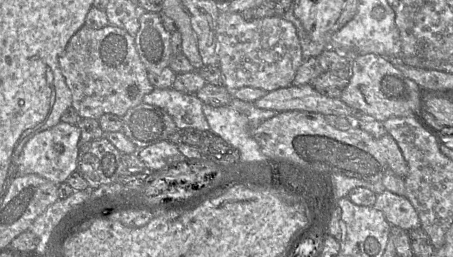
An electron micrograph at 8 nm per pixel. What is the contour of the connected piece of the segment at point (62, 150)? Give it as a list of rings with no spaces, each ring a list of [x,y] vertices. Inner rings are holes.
[[[60,121],[55,126],[32,135],[24,144],[17,160],[17,175],[35,174],[56,185],[77,171],[80,130],[76,125]]]

